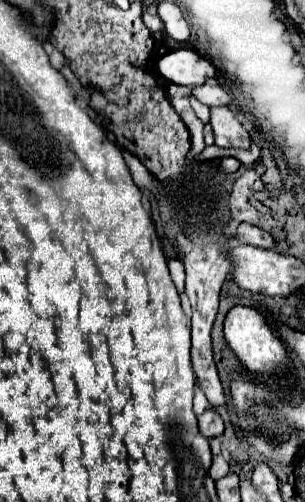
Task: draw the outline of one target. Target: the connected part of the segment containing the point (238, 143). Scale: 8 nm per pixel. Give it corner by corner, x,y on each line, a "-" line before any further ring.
211,107
211,127
217,147
251,149
251,137
227,107

